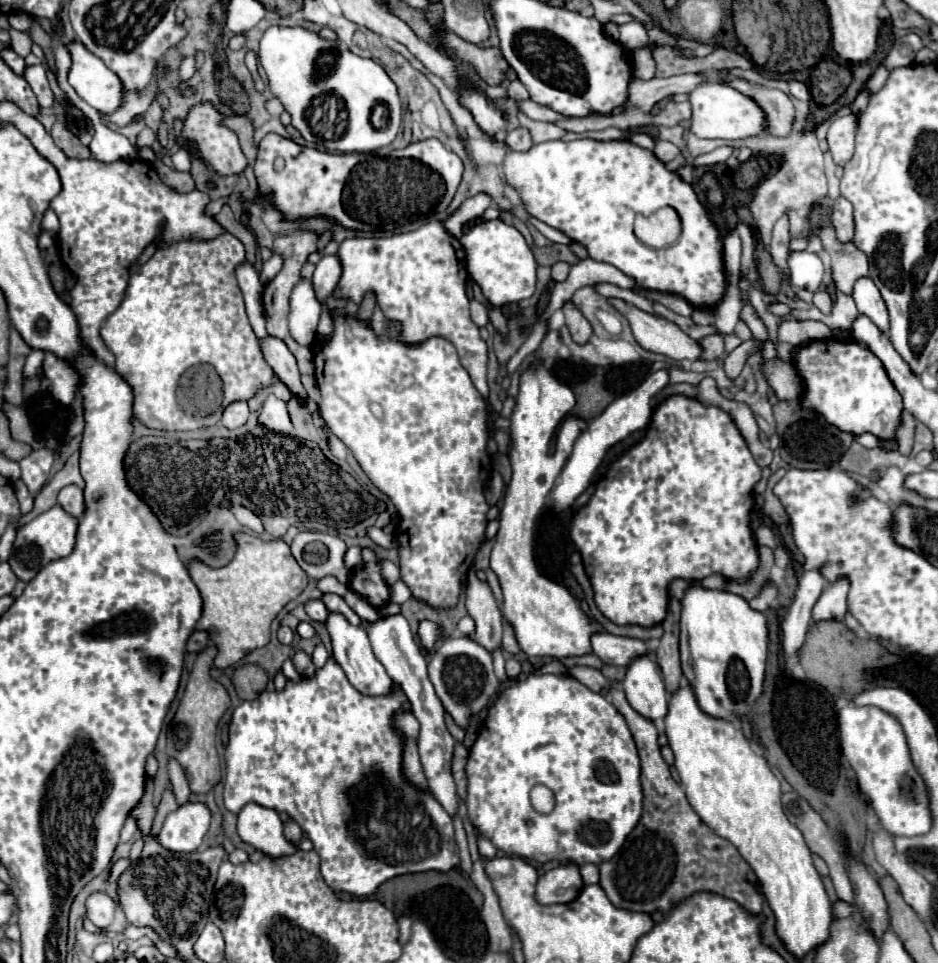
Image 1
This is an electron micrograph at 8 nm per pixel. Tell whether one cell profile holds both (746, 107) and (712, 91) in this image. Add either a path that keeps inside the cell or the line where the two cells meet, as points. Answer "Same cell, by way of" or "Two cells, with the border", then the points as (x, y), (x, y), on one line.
Same cell, by way of (727, 108)

